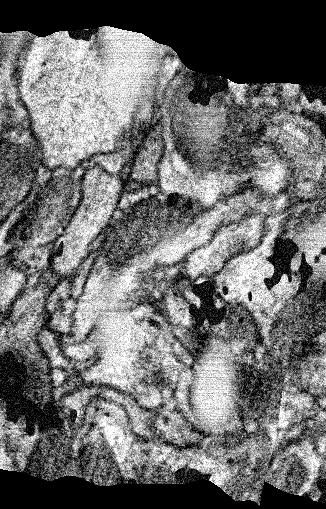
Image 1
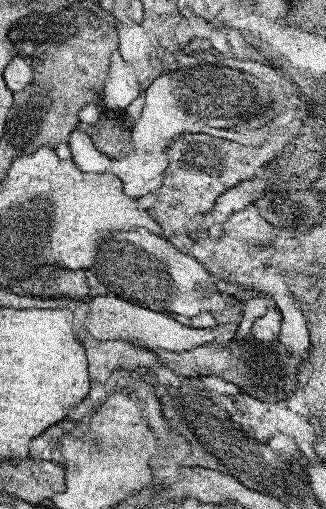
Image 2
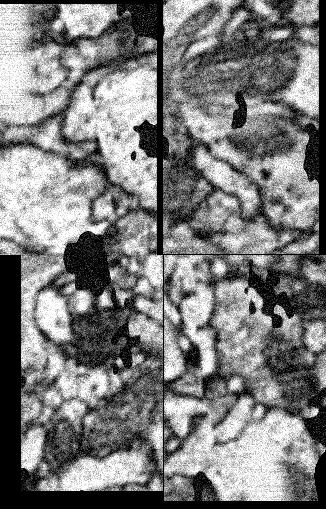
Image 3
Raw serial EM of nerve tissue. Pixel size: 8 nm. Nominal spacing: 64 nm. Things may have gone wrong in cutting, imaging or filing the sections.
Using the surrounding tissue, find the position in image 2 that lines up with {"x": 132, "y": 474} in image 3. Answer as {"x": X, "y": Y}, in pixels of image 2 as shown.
{"x": 215, "y": 495}

